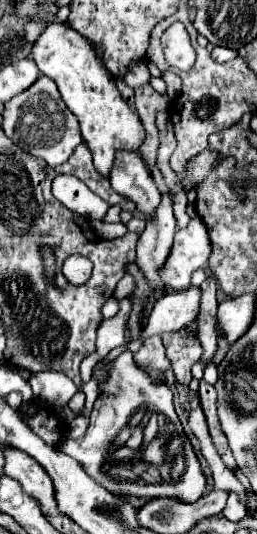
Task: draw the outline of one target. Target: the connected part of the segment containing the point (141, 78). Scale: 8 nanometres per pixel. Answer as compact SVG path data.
M136 62L134 66L130 66L130 70L126 72L126 78L124 78L124 82L130 88L138 88L138 86L146 84L148 80L150 80L150 72L148 72L148 66L142 66L142 62Z

